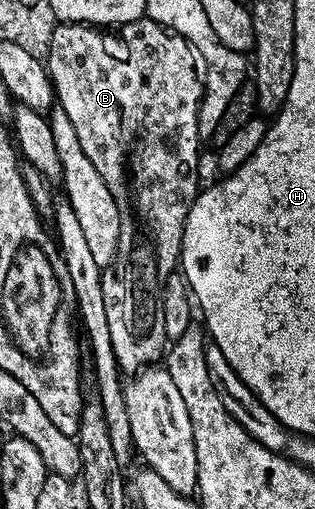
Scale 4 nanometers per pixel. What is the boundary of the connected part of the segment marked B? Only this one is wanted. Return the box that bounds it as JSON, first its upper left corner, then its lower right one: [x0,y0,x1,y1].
[47,18,203,374]

